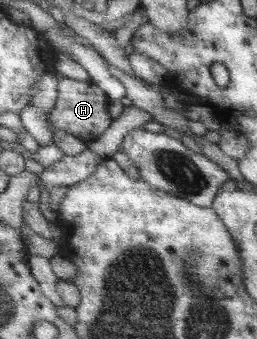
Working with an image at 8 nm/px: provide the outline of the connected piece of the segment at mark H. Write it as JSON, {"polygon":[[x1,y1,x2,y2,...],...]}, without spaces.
{"polygon":[[61,77,59,82,59,97,56,109,51,112,51,123,57,128,76,135,83,141,90,142,99,139,113,123,109,111,110,97,105,94,102,87,92,81,77,81,69,77]]}

